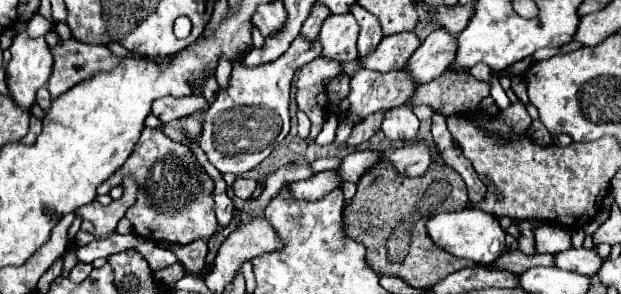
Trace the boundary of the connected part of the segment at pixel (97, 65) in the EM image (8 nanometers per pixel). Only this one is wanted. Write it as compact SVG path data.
M49 31L45 35L45 39L47 39L47 45L49 45L51 55L53 55L53 73L51 73L51 79L47 81L47 89L53 97L63 95L71 87L75 87L77 83L87 81L101 71L113 71L121 63L121 57L111 53L105 45L85 45L85 43L73 39L73 37L61 39L55 31Z

